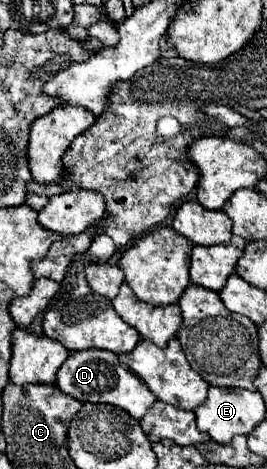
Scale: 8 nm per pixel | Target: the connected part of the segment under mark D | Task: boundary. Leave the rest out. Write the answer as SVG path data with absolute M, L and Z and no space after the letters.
M86 349L70 353L70 357L58 369L56 387L82 403L90 401L90 403L108 403L120 407L126 413L130 413L134 419L142 419L156 401L150 389L146 389L146 385L134 373L130 373L130 369L120 365L118 355L102 349Z

